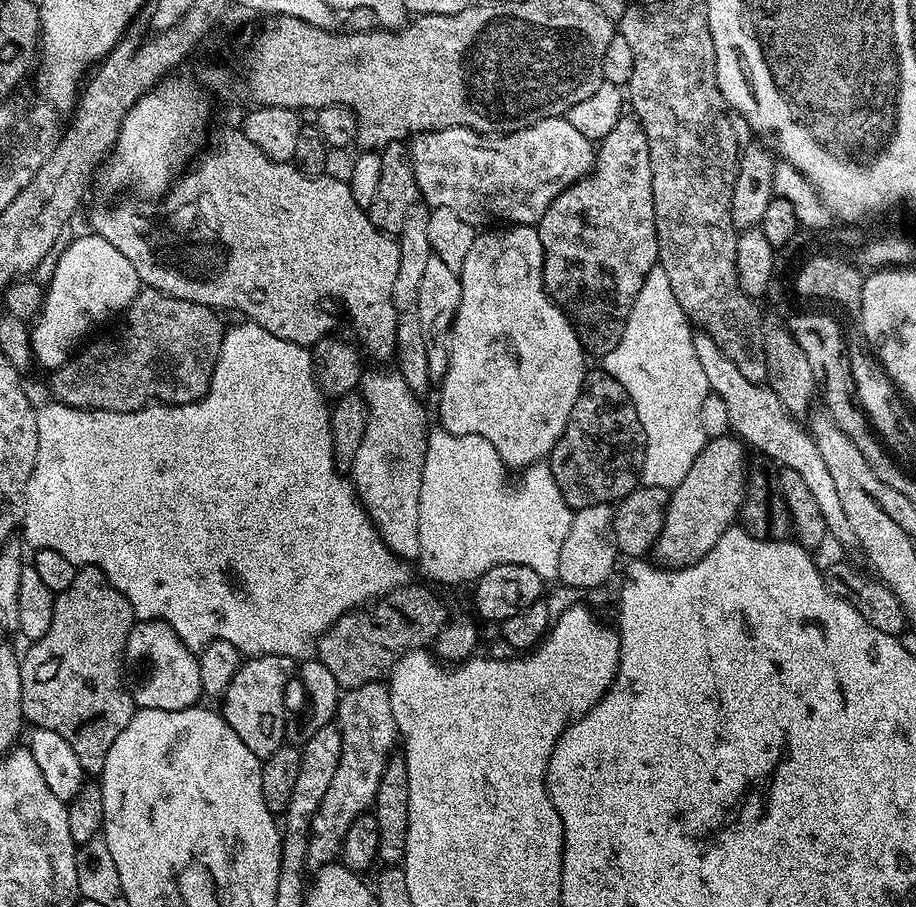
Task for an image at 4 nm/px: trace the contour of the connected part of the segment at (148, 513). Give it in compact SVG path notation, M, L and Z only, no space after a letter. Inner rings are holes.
M251 322L240 323L244 324L236 324L233 328L231 325L225 331L224 341L220 343L220 353L216 359L214 374L208 387L208 393L201 400L195 400L189 404L154 403L133 412L102 412L86 408L71 408L69 404L47 402L48 404L43 405L41 403L36 409L36 417L38 418L38 458L34 466L34 474L30 478L28 489L26 490L26 502L24 503L24 511L22 513L22 528L24 524L24 536L28 539L29 549L49 548L50 550L58 550L58 554L64 555L65 558L70 558L72 564L102 570L102 574L106 574L109 582L128 599L132 607L132 613L136 615L137 621L166 621L176 631L178 638L182 638L182 642L187 648L201 650L212 640L225 639L226 642L232 642L237 647L237 650L248 658L254 656L291 656L293 658L304 658L313 651L316 641L328 631L328 628L334 626L334 622L338 622L338 618L342 618L346 613L353 610L359 610L371 605L373 602L387 596L393 588L403 588L405 584L409 583L410 576L408 576L408 568L410 568L410 564L409 561L396 556L395 553L384 545L378 530L368 516L368 512L361 504L351 479L336 466L334 446L332 445L332 431L330 430L330 418L332 417L330 404L322 391L320 381L316 378L316 365L312 362L311 351L305 345L286 342L282 338L270 334L270 330L266 330L257 324ZM228 575L236 576L236 584L232 584L232 580Z

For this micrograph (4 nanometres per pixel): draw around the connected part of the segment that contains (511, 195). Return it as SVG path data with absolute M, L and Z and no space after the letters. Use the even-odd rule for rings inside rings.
M564 116L546 118L528 128L503 134L485 134L469 128L422 132L411 137L410 151L420 200L427 204L429 209L454 210L454 214L458 214L462 222L473 226L484 226L480 224L486 223L487 220L496 220L492 222L503 222L508 226L539 225L550 202L554 202L554 198L558 198L562 190L566 190L577 180L583 180L596 162L593 141L587 140L579 130L574 130L574 126L570 126Z

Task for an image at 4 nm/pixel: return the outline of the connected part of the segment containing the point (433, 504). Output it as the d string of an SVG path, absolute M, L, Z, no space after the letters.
M436 426L428 433L428 449L426 450L425 466L422 470L421 482L421 502L418 504L418 546L420 555L418 564L420 568L432 580L437 580L440 584L464 584L475 582L480 579L486 570L490 570L499 564L522 564L530 566L532 570L539 574L545 582L555 581L558 577L558 558L562 555L562 542L566 542L566 534L570 534L570 522L572 521L573 508L562 498L562 490L558 490L558 482L554 482L554 474L547 463L541 462L531 464L530 467L523 469L520 485L511 488L508 485L509 469L504 467L502 458L486 438L475 436L474 434L448 432L443 426Z

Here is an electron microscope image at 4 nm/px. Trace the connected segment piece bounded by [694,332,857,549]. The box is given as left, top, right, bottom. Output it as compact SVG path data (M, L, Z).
M695 333L694 338L694 350L697 351L698 362L705 371L711 395L726 402L726 411L730 414L732 423L731 431L749 449L757 448L761 457L795 470L798 478L806 482L806 490L810 490L814 502L818 502L818 510L822 510L822 518L826 518L828 536L836 539L844 548L855 549L857 543L854 529L842 510L842 501L838 498L834 478L830 478L830 470L826 467L822 454L818 454L818 446L812 441L811 431L801 421L792 417L790 410L782 406L782 398L778 398L778 394L774 394L774 390L768 387L767 383L755 384L750 382L750 378L745 378L742 370L738 370L738 366L734 366L734 362L730 362L730 358L722 354L718 342L714 342L714 338L710 338L708 333Z

